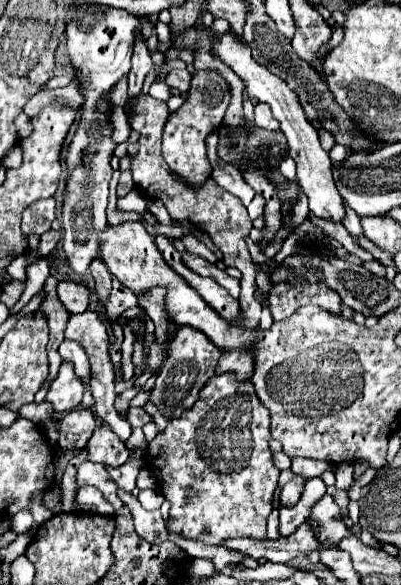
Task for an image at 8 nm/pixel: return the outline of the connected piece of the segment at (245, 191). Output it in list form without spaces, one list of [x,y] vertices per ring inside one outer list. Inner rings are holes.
[[[217,130],[211,132],[211,134],[207,136],[207,140],[205,140],[205,144],[207,144],[207,156],[209,156],[209,162],[211,162],[211,168],[213,168],[211,178],[213,178],[221,188],[225,188],[225,190],[231,192],[233,196],[241,198],[243,204],[249,204],[251,198],[253,198],[253,190],[251,190],[251,186],[243,180],[241,172],[239,172],[233,164],[229,164],[229,162],[225,162],[225,160],[221,160],[221,158],[217,156],[217,148],[219,148],[219,142],[217,142],[217,140],[219,140],[219,132],[217,132]]]

